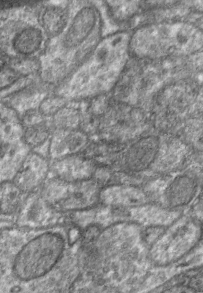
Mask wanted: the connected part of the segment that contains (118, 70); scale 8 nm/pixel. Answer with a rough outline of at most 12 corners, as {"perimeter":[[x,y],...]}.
{"perimeter":[[130,30],[101,38],[53,87],[69,103],[110,94],[132,56]]}

